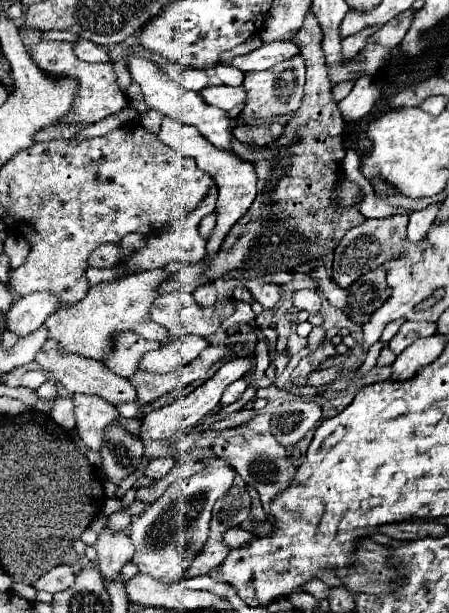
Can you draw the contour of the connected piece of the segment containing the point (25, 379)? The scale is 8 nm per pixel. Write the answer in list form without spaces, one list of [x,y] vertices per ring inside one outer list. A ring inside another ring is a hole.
[[[30,370],[22,376],[22,386],[28,386],[32,390],[36,390],[42,382],[46,382],[46,376],[44,376],[44,372],[38,372],[38,370]]]

